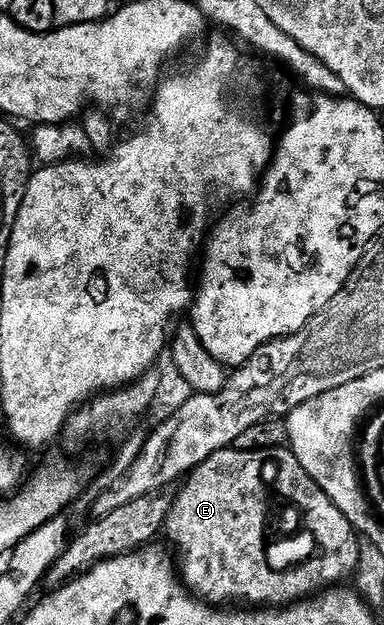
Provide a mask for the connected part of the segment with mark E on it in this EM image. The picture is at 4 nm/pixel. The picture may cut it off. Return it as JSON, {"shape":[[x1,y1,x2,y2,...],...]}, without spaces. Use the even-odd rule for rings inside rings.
{"shape":[[235,447,223,449,187,474,176,491,172,497,172,510,164,519,163,532,166,537,168,533,172,540,171,548,178,554,178,569,183,584,199,600,213,607,227,606,232,603,228,601,235,597,240,601,252,601,248,603,256,607,283,607,329,587,339,586,343,577,348,579,353,576,361,538,346,515,334,507,326,491,322,491,322,487,306,475,291,448,254,451,242,451],[280,537,307,539,308,557,296,562,276,563,272,550,281,545]]}

